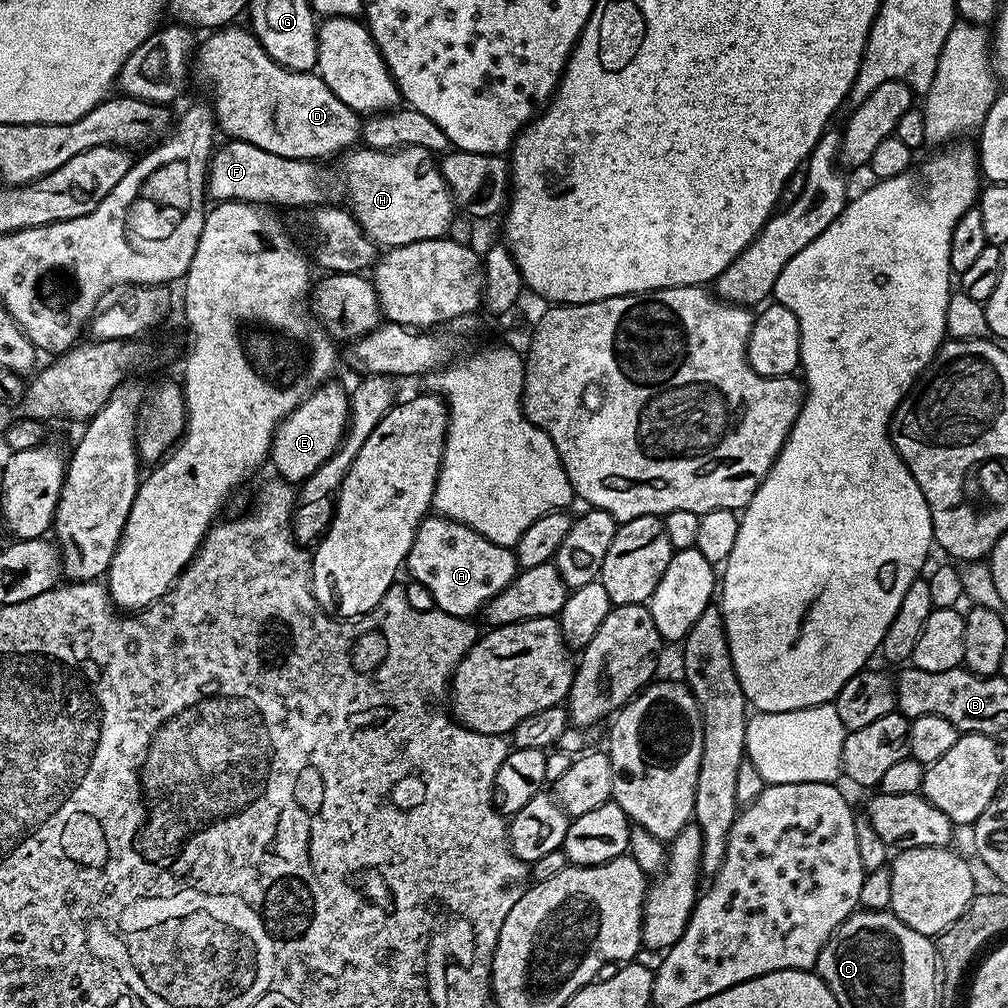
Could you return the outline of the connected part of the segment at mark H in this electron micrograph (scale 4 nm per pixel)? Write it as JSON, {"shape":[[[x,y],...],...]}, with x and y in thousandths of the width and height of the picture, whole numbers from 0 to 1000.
{"shape":[[[417,144],[405,145],[400,149],[382,149],[377,145],[357,146],[350,146],[340,152],[341,183],[345,186],[345,198],[349,201],[347,209],[370,242],[384,248],[416,238],[438,237],[450,220],[450,195],[434,160],[433,163],[429,160],[430,152]]]}

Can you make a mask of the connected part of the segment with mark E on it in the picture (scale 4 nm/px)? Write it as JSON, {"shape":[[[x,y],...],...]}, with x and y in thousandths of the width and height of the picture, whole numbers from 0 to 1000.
{"shape":[[[333,379],[318,381],[313,388],[309,389],[297,403],[286,410],[278,418],[278,424],[274,426],[268,445],[268,460],[275,464],[277,475],[287,478],[301,478],[307,472],[313,469],[313,464],[319,462],[337,444],[337,439],[341,438],[342,428],[347,420],[347,393],[344,388],[333,382]]]}

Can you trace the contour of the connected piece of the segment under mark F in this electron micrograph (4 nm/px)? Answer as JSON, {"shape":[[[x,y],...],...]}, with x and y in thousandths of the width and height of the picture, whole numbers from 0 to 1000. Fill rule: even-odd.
{"shape":[[[231,138],[226,143],[211,150],[206,164],[203,189],[210,194],[211,199],[244,199],[253,202],[276,202],[296,206],[298,204],[315,204],[320,201],[319,188],[315,185],[313,177],[313,163],[309,159],[280,157],[279,154],[270,153],[268,150],[260,149],[259,146],[244,142],[243,139]]]}

